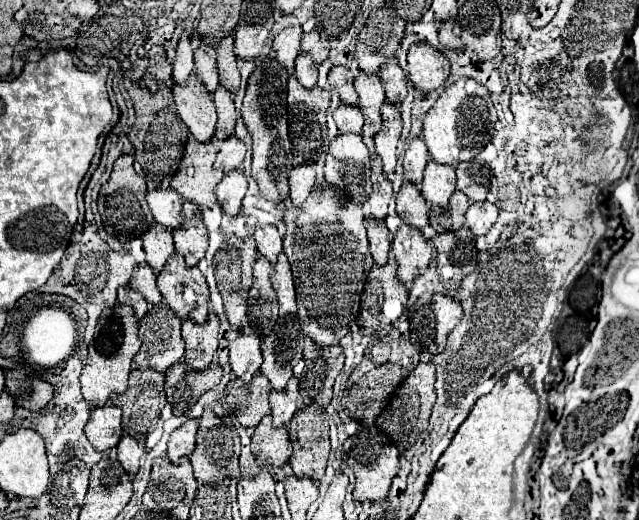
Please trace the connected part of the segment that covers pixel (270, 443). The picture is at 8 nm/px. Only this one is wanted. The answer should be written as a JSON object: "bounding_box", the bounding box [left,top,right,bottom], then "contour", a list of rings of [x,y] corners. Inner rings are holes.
{"bounding_box":[253,416,291,468],"contour":[[[265,416],[253,432],[253,456],[257,464],[271,464],[273,468],[281,468],[289,462],[291,442],[287,428],[275,428],[271,424],[271,416]]]}

